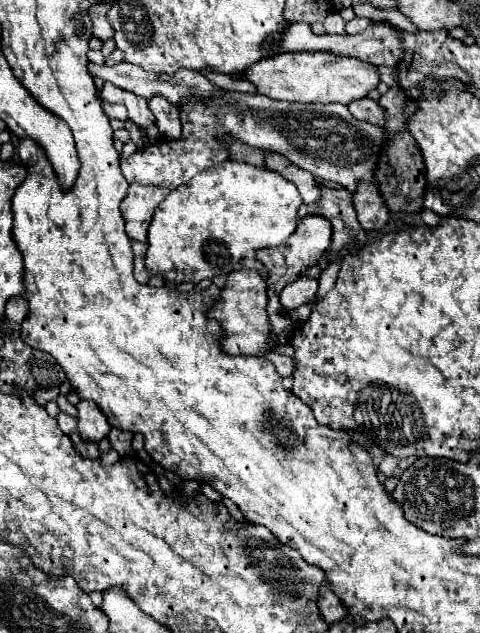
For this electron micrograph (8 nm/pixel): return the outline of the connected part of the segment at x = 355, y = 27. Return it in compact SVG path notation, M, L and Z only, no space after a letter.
M356 17L356 19L352 19L350 23L346 23L346 33L348 33L348 35L356 35L356 33L364 31L370 23L372 23L372 21L366 19L366 17Z

